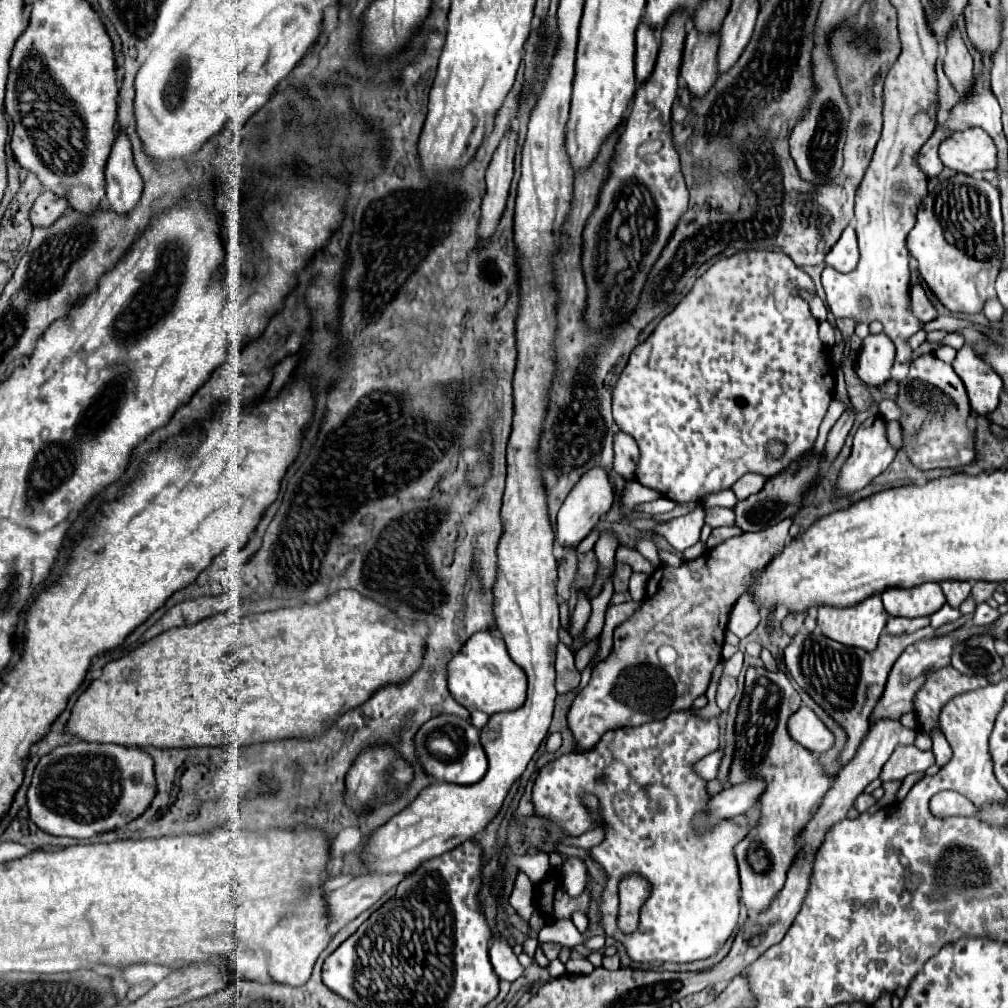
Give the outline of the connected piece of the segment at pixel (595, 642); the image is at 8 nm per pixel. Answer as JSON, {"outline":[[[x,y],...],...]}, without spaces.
{"outline":[[[593,638],[593,640],[587,642],[583,648],[577,650],[577,654],[575,654],[575,666],[577,666],[579,670],[583,670],[583,668],[591,662],[591,658],[593,658],[595,652],[597,652],[597,646],[599,646],[599,638]]]}

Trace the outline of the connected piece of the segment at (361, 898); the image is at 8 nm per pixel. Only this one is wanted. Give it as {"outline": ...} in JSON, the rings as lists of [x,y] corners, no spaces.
{"outline":[[[363,874],[353,878],[347,886],[337,888],[327,894],[327,908],[331,924],[345,926],[355,920],[361,912],[373,906],[387,890],[395,888],[405,876],[381,876],[381,874]]]}

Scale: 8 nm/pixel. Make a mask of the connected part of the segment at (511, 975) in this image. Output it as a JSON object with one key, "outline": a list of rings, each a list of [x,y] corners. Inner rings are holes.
{"outline":[[[497,940],[493,942],[491,950],[489,950],[489,958],[491,958],[491,964],[493,964],[493,970],[497,972],[497,976],[501,980],[507,980],[507,982],[515,982],[517,978],[523,976],[523,966],[519,964],[517,956],[513,954],[511,946],[505,942],[505,940]]]}

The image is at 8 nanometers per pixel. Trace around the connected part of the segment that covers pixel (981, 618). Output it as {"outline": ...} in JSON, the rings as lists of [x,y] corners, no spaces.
{"outline":[[[977,604],[975,612],[973,612],[973,624],[975,626],[985,626],[985,624],[991,624],[999,618],[999,612],[989,608],[987,604]]]}

